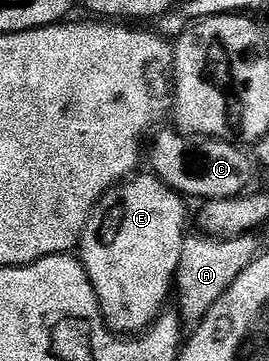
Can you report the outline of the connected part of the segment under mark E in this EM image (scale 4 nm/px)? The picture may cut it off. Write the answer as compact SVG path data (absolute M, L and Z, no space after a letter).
M152 173L134 174L132 177L125 180L124 183L117 184L116 187L110 189L94 207L93 212L89 214L89 219L85 223L85 228L81 230L81 241L79 244L79 258L81 263L85 266L87 277L91 281L91 285L97 294L97 300L101 306L101 316L105 319L105 324L109 326L110 331L116 333L121 337L133 337L138 333L144 333L156 323L157 319L166 310L165 302L170 302L171 292L175 287L175 276L179 269L179 257L183 253L183 241L187 234L185 228L185 203L186 200L178 195L176 191L167 186L163 180L157 178Z

